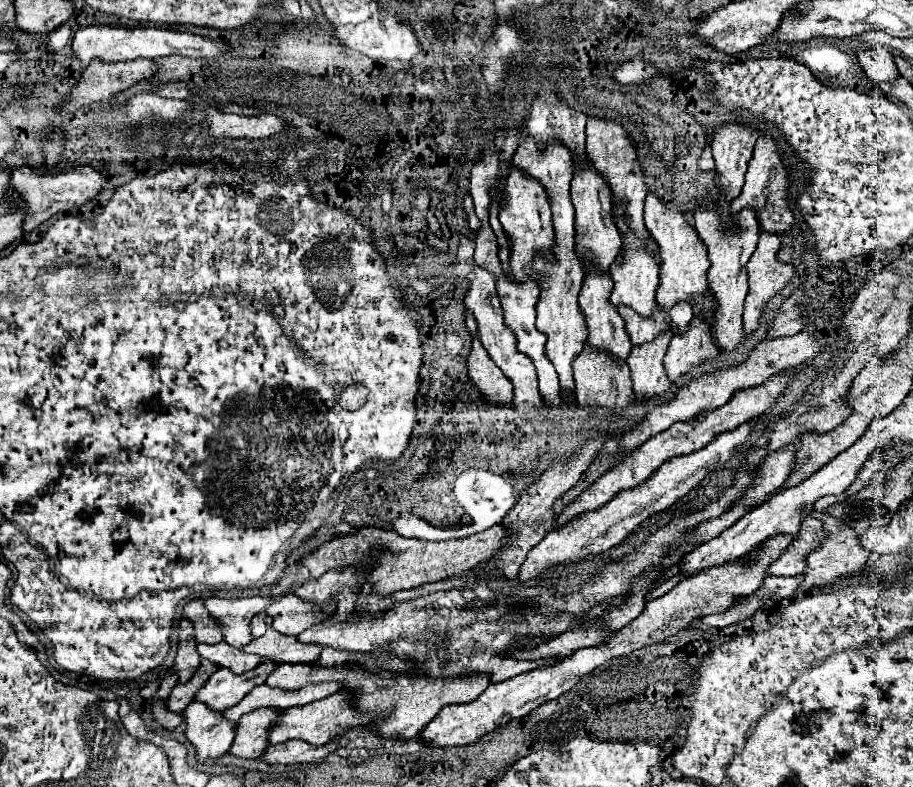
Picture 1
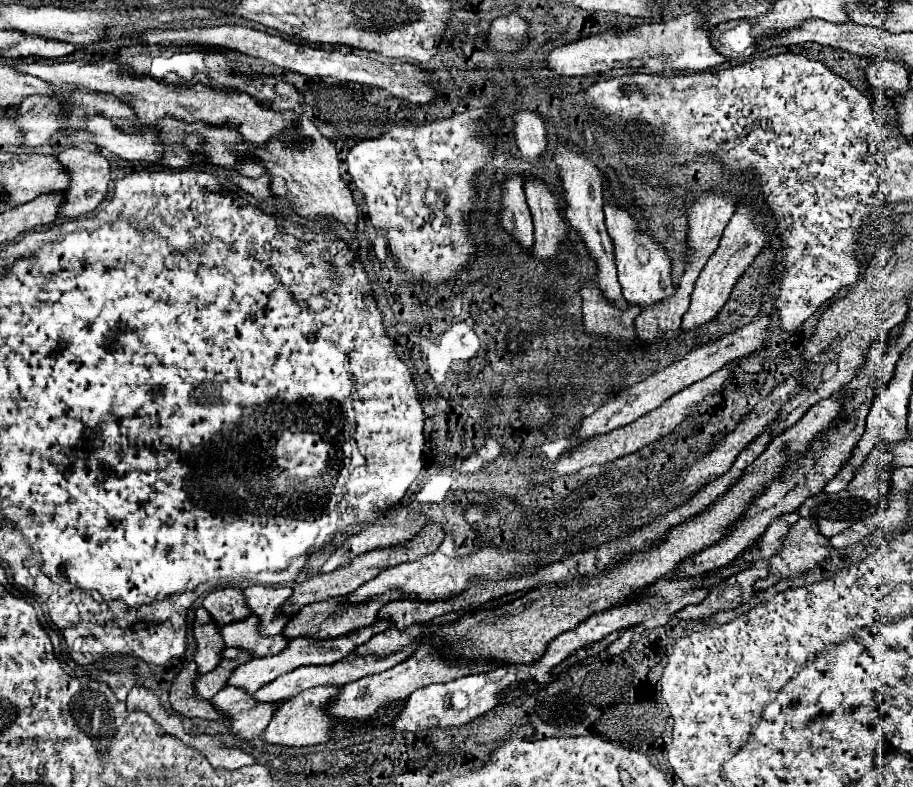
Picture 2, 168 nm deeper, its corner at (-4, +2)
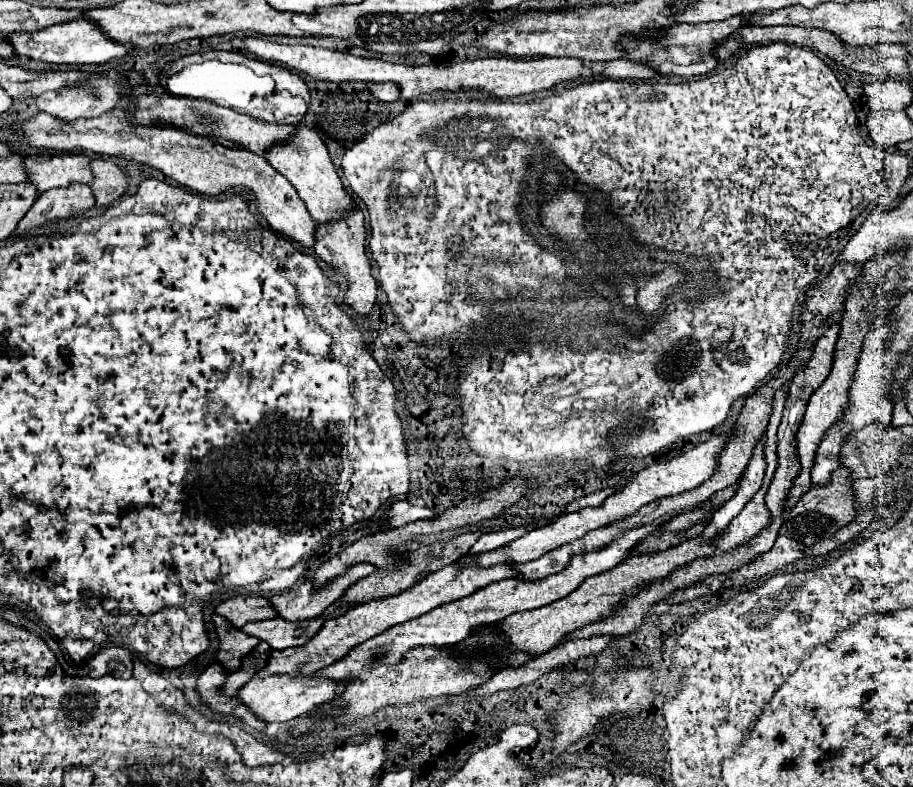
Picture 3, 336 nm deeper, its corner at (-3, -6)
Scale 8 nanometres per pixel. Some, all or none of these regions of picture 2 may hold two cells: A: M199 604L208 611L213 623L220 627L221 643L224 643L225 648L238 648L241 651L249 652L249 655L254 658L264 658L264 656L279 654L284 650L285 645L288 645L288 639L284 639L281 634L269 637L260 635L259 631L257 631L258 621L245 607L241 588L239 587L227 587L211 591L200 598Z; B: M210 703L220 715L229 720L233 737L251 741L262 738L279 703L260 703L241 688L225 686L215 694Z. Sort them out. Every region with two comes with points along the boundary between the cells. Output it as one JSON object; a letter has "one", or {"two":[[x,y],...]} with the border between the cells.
{"A":{"two":[[250,615],[245,619],[227,623],[220,627]]},"B":"one"}

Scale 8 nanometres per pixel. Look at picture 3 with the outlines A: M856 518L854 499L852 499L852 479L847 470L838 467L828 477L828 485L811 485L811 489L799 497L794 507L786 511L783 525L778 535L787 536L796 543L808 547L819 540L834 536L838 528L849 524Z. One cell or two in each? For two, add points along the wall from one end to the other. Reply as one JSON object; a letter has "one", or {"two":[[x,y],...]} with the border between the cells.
{"A":"one"}

